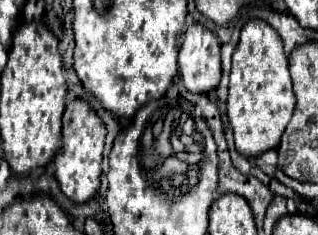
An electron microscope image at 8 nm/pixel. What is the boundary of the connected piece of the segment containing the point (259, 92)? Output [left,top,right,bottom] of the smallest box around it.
[227,20,295,158]

